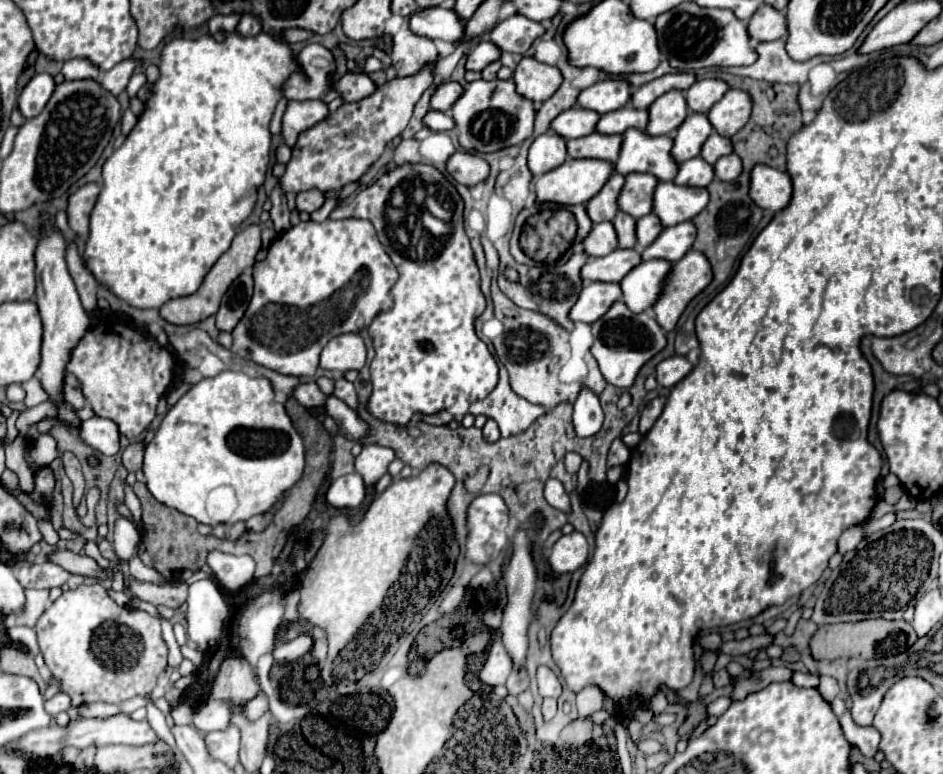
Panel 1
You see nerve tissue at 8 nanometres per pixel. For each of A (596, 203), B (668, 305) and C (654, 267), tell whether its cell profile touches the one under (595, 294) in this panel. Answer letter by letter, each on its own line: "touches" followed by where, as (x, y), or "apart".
A: apart
B: apart
C: touches (621, 291)

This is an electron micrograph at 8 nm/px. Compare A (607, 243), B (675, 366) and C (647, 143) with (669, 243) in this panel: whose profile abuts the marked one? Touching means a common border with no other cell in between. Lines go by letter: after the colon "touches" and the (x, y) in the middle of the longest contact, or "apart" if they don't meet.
A: apart
B: apart
C: apart

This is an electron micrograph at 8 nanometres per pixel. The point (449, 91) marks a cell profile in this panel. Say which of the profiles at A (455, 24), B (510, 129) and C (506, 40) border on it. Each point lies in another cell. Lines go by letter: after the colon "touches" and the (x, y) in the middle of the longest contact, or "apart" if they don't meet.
A: apart
B: touches (458, 98)
C: apart

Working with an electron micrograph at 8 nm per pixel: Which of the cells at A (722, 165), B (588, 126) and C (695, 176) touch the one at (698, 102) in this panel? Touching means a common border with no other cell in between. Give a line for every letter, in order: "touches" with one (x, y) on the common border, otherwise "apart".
A: apart
B: apart
C: apart

